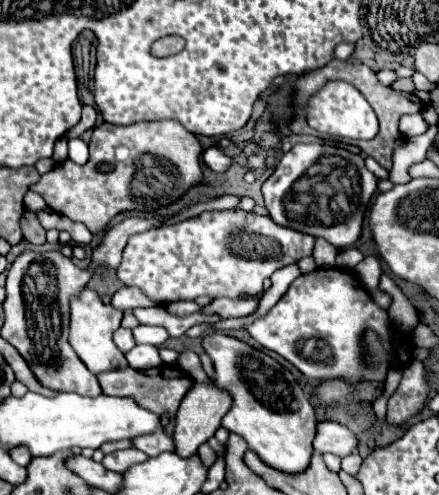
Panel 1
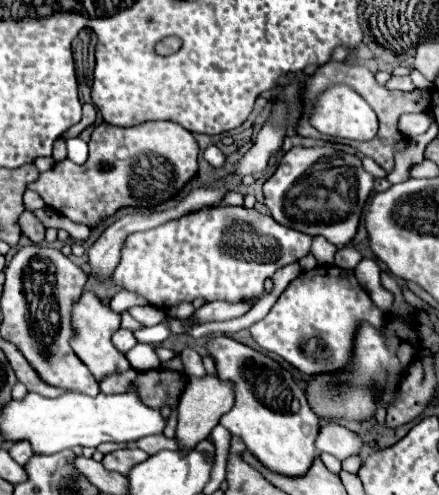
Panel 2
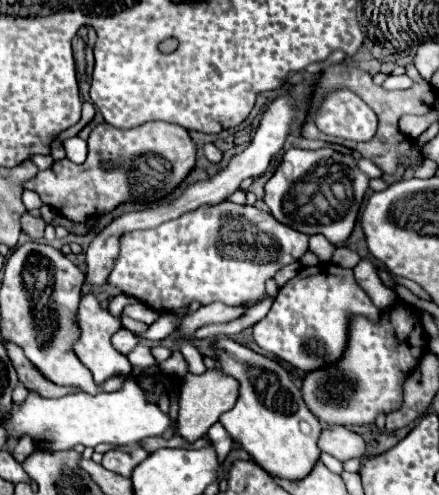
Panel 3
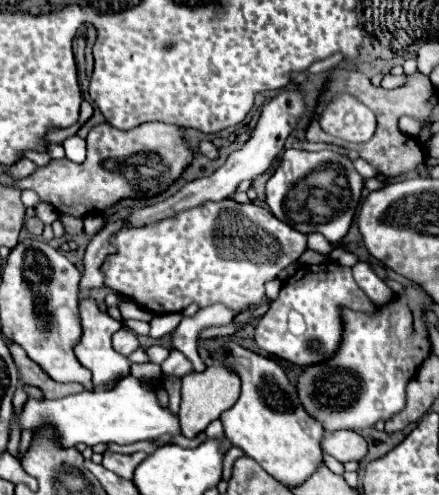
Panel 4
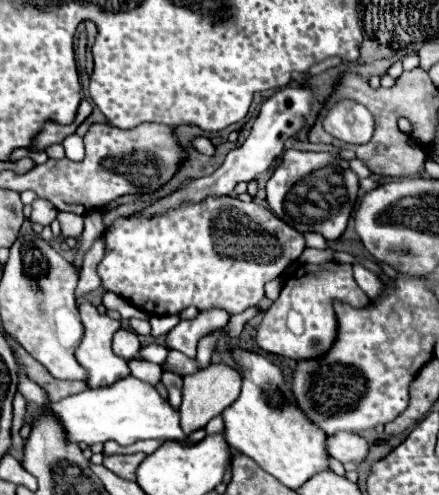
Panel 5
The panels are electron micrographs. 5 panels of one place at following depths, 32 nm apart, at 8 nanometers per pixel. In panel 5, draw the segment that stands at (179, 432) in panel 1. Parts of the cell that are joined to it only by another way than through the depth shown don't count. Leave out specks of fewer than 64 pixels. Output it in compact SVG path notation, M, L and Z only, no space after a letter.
M210 364L208 368L202 368L196 374L184 376L182 404L180 404L180 424L184 432L194 432L196 428L204 428L210 418L222 414L240 394L240 384L242 384L242 374L228 364Z

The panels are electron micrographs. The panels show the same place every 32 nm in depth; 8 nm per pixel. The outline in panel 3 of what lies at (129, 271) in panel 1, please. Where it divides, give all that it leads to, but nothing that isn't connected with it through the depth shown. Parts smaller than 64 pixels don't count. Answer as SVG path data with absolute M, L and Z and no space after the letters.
M224 200L150 230L124 232L120 254L106 282L156 312L174 312L194 300L202 306L212 302L254 306L266 296L264 282L274 278L280 268L300 260L306 250L308 236L278 222L270 212Z

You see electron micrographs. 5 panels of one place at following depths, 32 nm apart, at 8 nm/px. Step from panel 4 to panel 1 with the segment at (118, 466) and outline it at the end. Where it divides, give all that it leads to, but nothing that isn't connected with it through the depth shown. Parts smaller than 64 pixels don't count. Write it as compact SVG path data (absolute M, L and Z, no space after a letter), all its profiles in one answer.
M128 448L128 450L118 450L118 452L114 452L114 454L106 454L104 460L102 460L102 464L104 464L104 468L108 468L108 470L112 470L112 472L124 474L130 466L134 466L134 464L138 464L138 462L144 462L146 458L148 458L148 456L146 456L142 450L138 450L138 448Z

